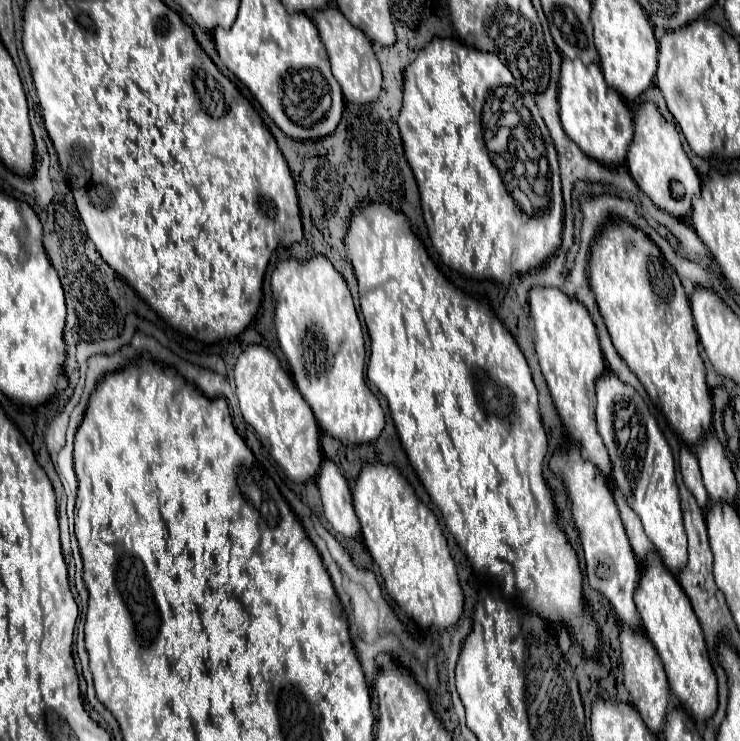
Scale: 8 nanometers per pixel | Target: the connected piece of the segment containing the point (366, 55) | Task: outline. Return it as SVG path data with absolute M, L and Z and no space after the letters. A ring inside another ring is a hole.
M329 5L329 7L321 9L319 13L313 13L313 23L327 49L333 75L343 89L345 101L349 101L349 103L375 101L381 93L381 67L379 67L377 57L373 57L371 41L367 39L367 35L361 29L355 29L347 21L347 17L343 17L343 13L339 13L339 9L335 5Z

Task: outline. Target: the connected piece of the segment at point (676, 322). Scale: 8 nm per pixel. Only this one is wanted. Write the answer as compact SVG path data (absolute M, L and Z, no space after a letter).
M611 221L603 227L603 231L599 233L599 237L595 239L595 245L591 247L591 257L589 257L589 285L595 293L595 299L597 299L597 305L599 305L599 311L605 319L605 325L609 329L609 335L613 339L613 345L617 349L617 353L621 355L621 359L629 365L629 369L639 377L639 381L643 383L643 387L647 389L651 401L663 411L663 415L667 417L669 425L673 427L675 433L679 433L683 437L683 441L689 445L689 447L697 447L699 439L711 431L711 391L705 383L705 367L703 367L703 361L701 361L701 355L699 355L699 339L697 339L697 333L695 333L695 323L693 323L693 313L691 313L691 307L689 307L689 299L683 291L683 285L681 285L681 279L677 277L675 269L667 263L665 255L661 253L661 249L657 249L657 245L649 239L649 235L645 235L641 229L637 229L635 225L627 223L627 221Z

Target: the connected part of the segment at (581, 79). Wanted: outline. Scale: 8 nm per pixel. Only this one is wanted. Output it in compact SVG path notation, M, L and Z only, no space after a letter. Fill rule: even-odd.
M563 59L559 75L559 111L565 133L591 159L603 165L621 165L633 137L633 119L619 93L611 93L597 63L585 65L579 59Z

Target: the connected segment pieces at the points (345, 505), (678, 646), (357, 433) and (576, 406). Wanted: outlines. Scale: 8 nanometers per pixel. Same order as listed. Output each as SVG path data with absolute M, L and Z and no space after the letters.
M331 459L323 461L317 475L317 485L321 491L323 513L329 525L343 537L357 537L359 521L353 507L352 493L339 467Z
M649 553L643 563L641 581L635 591L635 605L647 637L665 665L671 691L695 721L709 719L717 709L717 677L707 655L705 637L687 595L663 561L659 561L659 553Z
M313 255L309 261L299 263L297 259L279 259L273 271L273 299L275 299L275 329L279 345L291 365L293 379L315 413L323 433L339 439L341 443L371 443L383 431L383 409L377 397L365 383L365 339L361 321L351 297L351 291L337 269L327 257Z
M533 287L529 293L529 309L539 365L567 435L583 447L583 457L591 459L601 473L611 475L611 461L595 423L595 379L605 371L595 323L583 303L567 297L557 287Z

